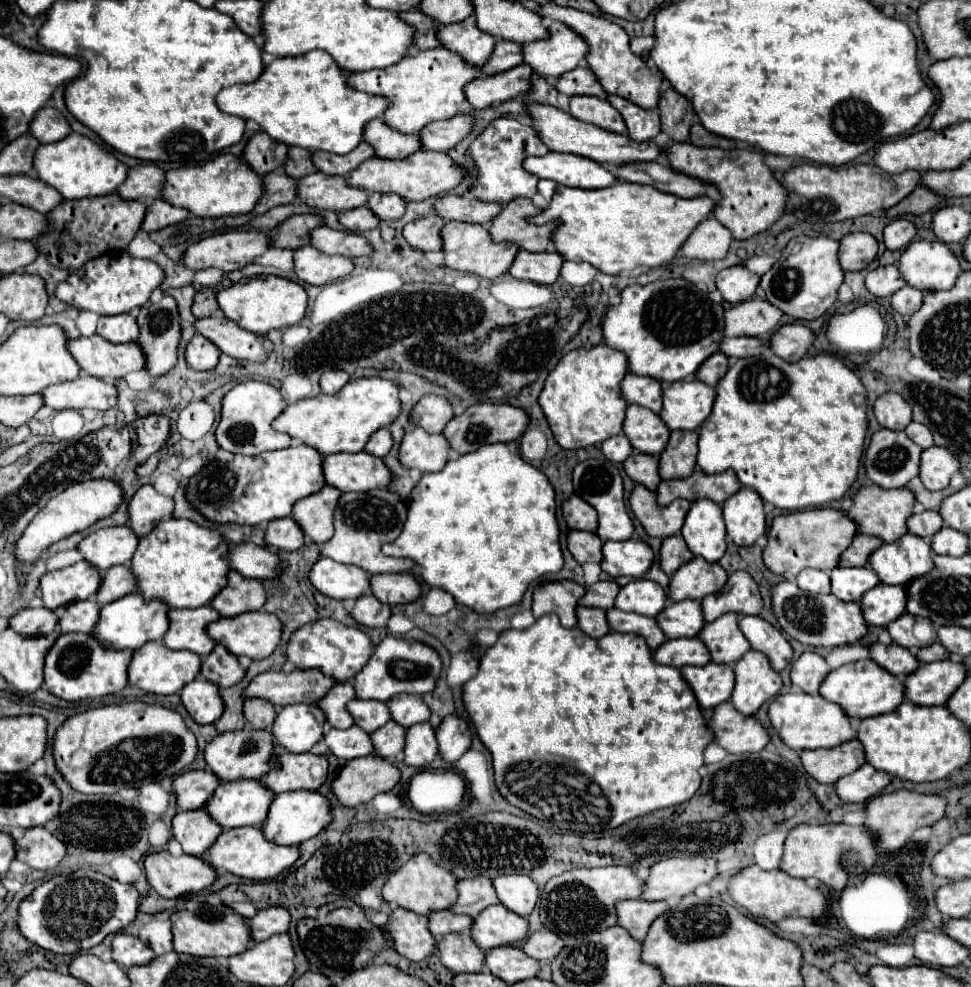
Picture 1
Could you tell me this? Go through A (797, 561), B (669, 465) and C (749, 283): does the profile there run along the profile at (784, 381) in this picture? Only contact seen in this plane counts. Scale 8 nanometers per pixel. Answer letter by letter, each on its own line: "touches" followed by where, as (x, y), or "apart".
A: touches (812, 507)
B: touches (697, 449)
C: apart

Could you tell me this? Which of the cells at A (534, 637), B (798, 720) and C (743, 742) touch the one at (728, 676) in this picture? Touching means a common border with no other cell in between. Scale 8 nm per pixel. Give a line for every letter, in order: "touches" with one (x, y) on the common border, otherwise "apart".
A: touches (692, 690)
B: apart
C: touches (721, 703)

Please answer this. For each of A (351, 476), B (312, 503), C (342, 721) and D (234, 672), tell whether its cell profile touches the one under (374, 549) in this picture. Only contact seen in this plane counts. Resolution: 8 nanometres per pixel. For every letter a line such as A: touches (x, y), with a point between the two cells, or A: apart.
A: touches (364, 491)
B: touches (333, 519)
C: apart
D: apart

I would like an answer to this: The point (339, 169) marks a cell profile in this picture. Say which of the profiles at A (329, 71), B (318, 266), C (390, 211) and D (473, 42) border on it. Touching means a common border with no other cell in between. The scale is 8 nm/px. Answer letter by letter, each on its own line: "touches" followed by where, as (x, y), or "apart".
A: touches (337, 153)
B: apart
C: apart
D: apart

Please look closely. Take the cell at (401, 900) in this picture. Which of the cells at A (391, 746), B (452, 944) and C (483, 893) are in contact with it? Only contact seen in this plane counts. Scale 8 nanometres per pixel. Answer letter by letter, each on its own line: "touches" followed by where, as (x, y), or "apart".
A: apart
B: apart
C: touches (456, 894)

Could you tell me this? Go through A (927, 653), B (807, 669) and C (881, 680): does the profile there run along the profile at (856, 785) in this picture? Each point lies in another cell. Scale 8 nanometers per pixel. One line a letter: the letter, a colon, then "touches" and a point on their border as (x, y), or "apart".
A: apart
B: apart
C: apart

